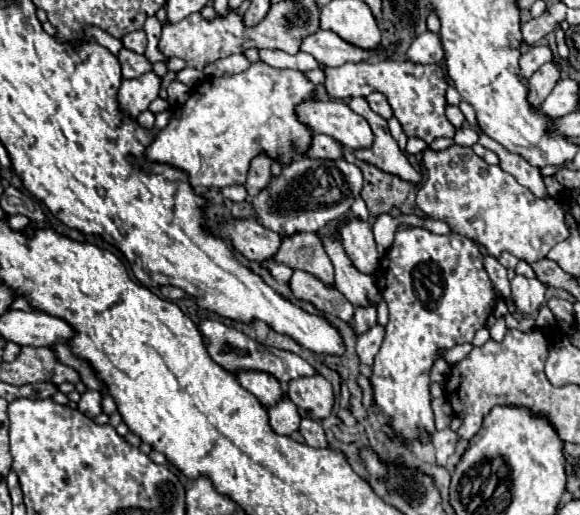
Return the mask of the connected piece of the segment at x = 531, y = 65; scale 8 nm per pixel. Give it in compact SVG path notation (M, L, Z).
M532 45L520 59L520 71L524 77L530 77L540 65L554 59L554 53L548 45Z

